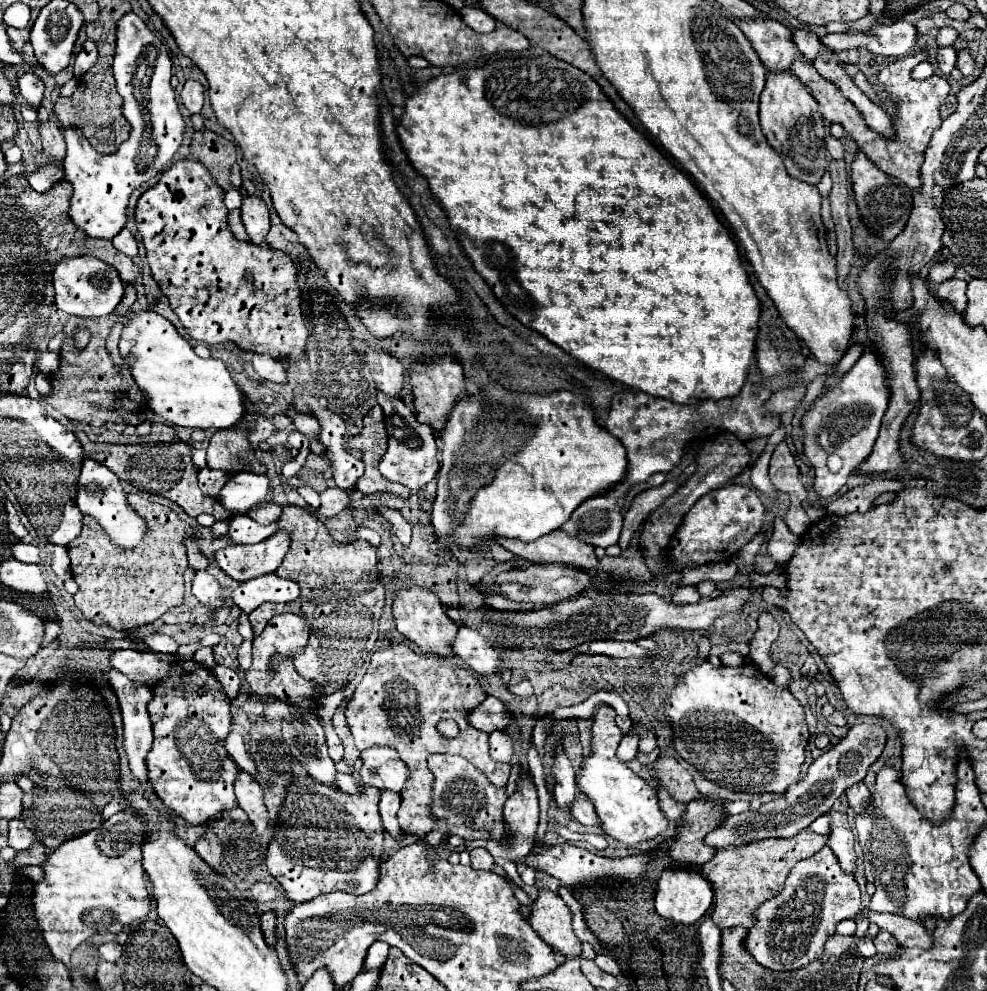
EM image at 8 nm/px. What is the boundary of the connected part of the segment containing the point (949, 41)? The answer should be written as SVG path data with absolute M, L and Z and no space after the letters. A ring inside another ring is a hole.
M950 25L942 27L938 31L938 37L936 37L936 41L938 41L940 47L950 47L950 45L954 45L956 39L958 39L958 31L954 27L950 27Z

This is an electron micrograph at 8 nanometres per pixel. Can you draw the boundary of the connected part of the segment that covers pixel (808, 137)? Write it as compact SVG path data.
M790 71L768 75L766 87L760 95L760 125L768 143L782 157L788 173L800 181L816 185L828 169L824 143L826 123L822 115L818 115L818 101L810 95L804 83L798 83L796 75L790 75Z

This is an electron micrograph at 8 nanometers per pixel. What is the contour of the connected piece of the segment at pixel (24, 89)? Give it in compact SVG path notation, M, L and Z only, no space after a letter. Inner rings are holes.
M26 71L26 73L18 79L18 91L20 91L20 95L28 101L28 105L40 107L42 97L44 97L44 83L42 83L42 79L40 79L36 73Z

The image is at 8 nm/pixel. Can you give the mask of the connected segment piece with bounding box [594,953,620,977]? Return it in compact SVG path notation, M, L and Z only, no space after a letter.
M598 953L596 955L596 959L594 959L594 963L602 969L602 971L606 971L606 973L610 973L610 975L620 975L620 967L618 967L618 963L614 961L614 957L610 957L610 955L604 955L604 953Z

